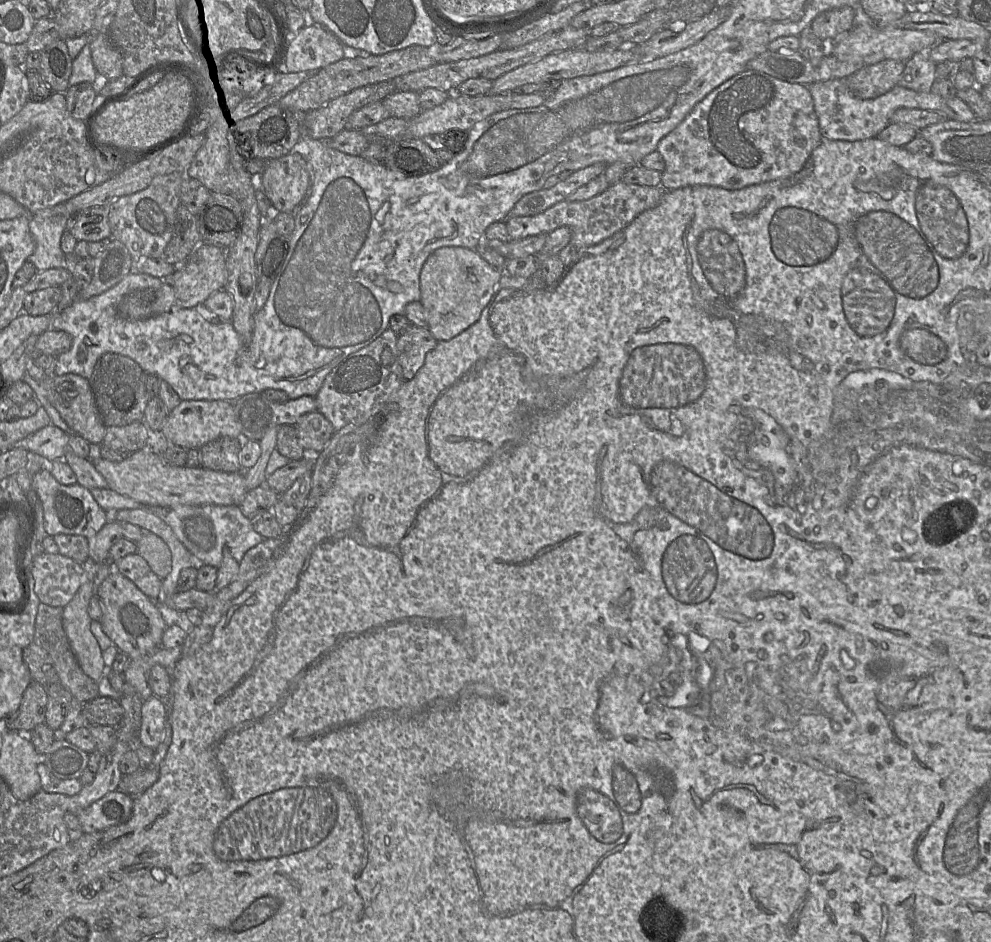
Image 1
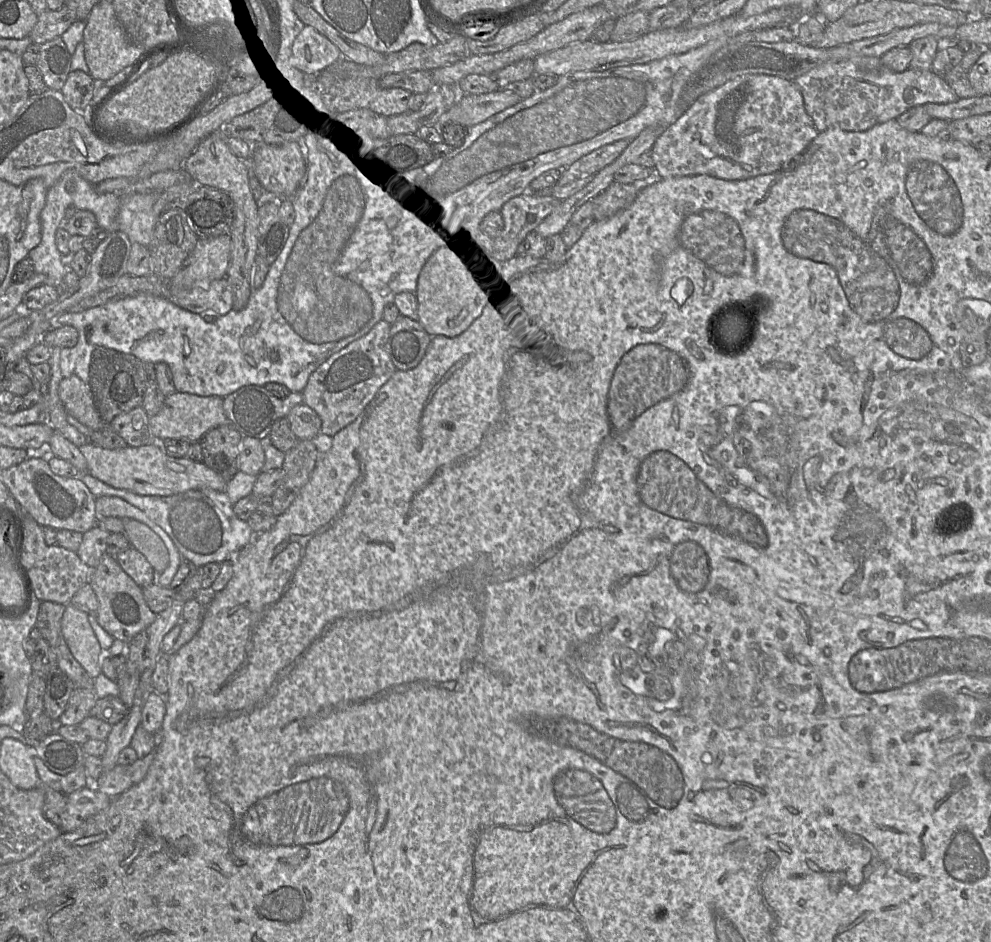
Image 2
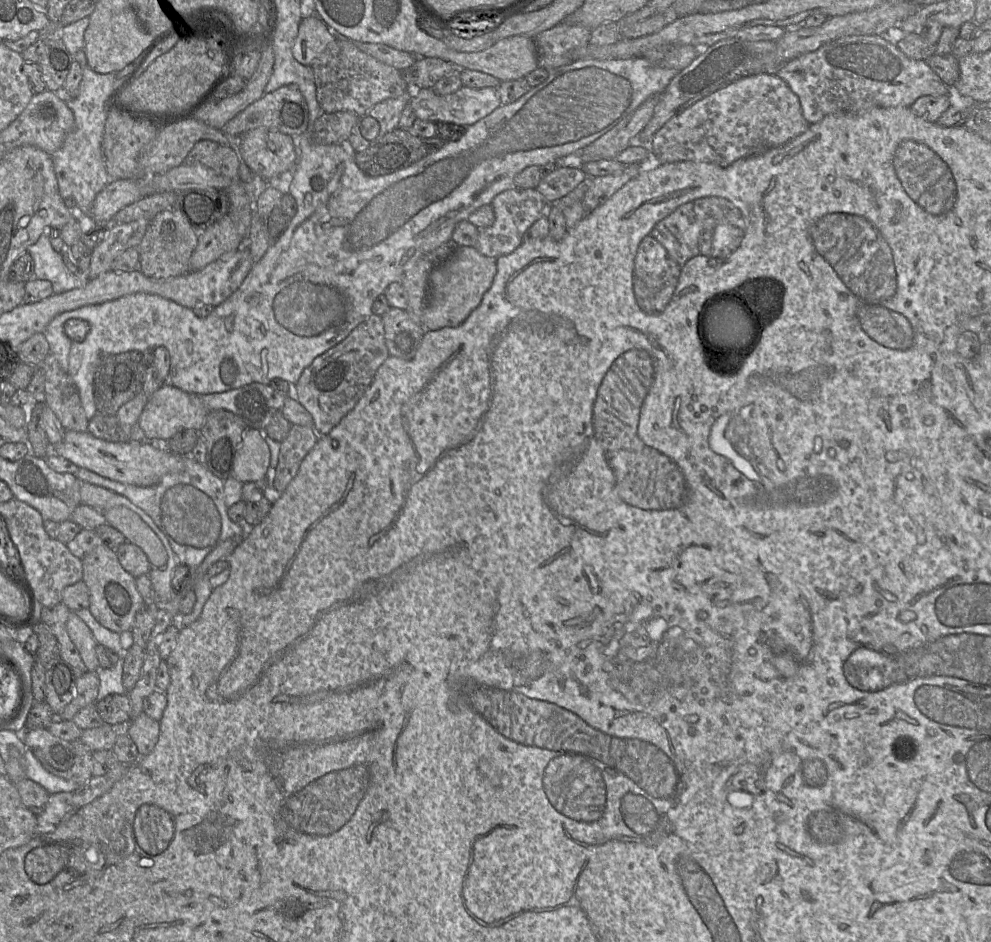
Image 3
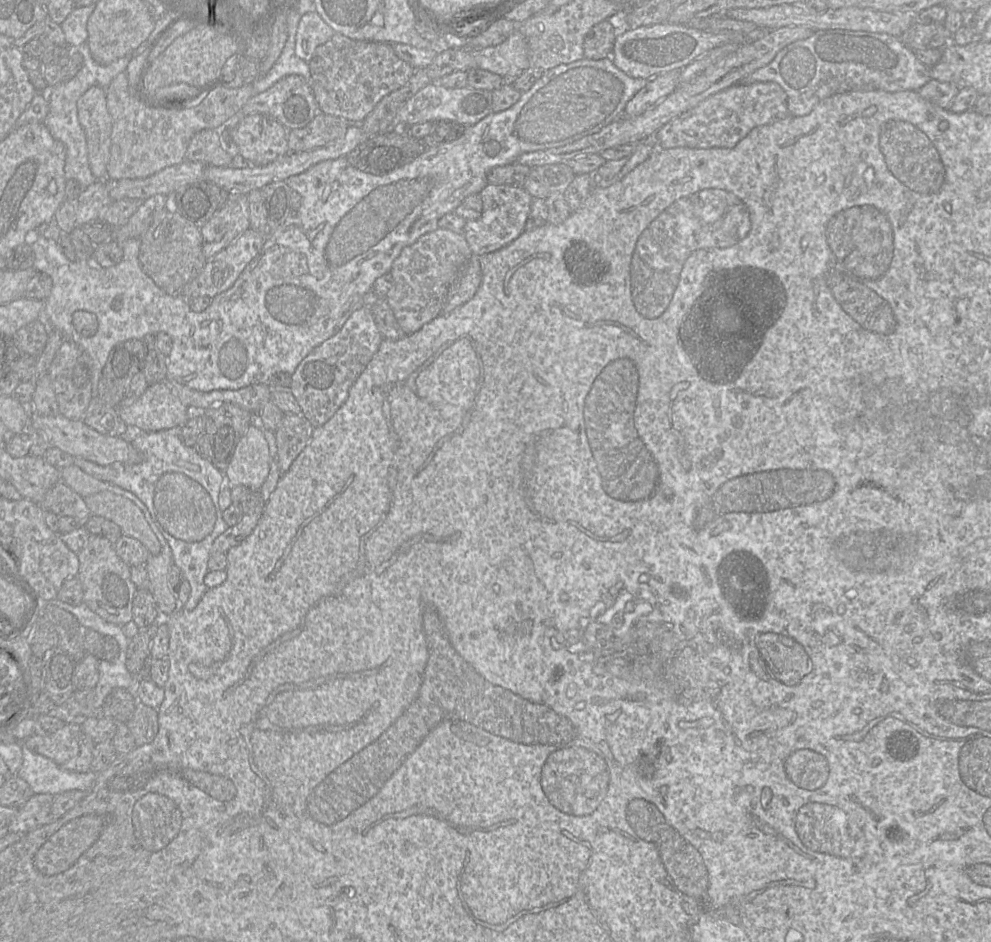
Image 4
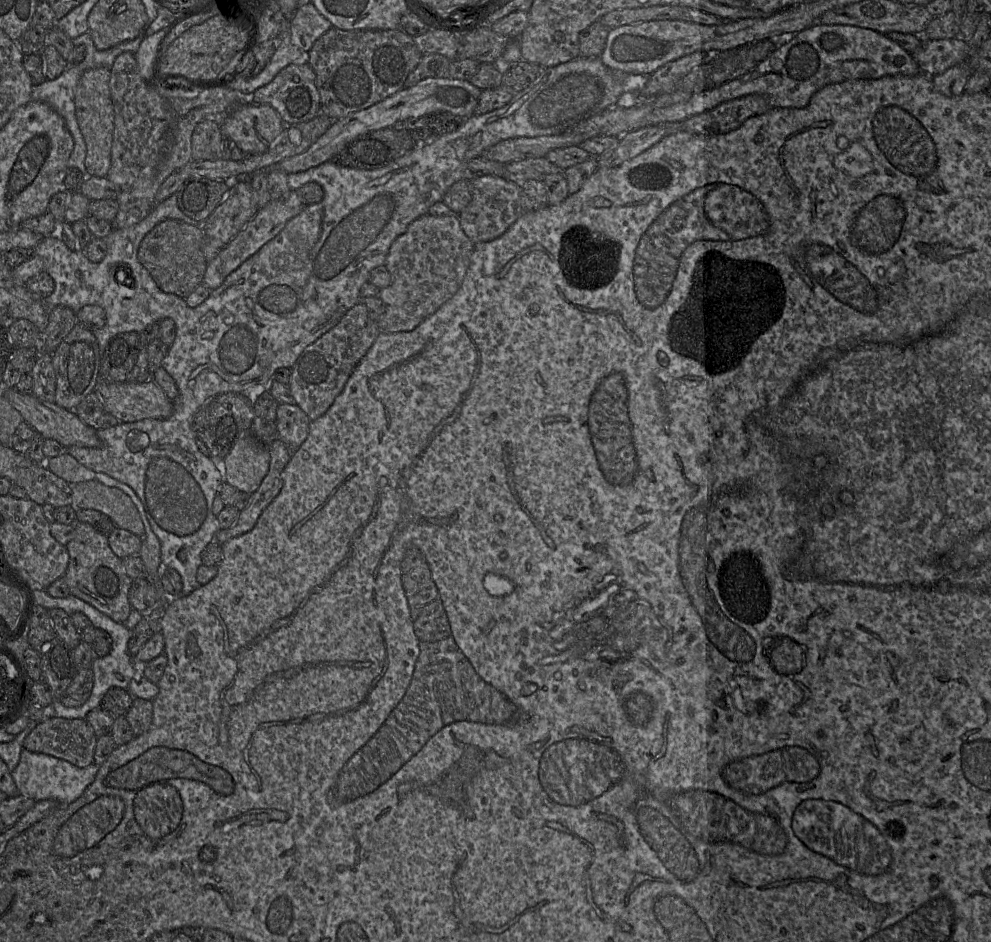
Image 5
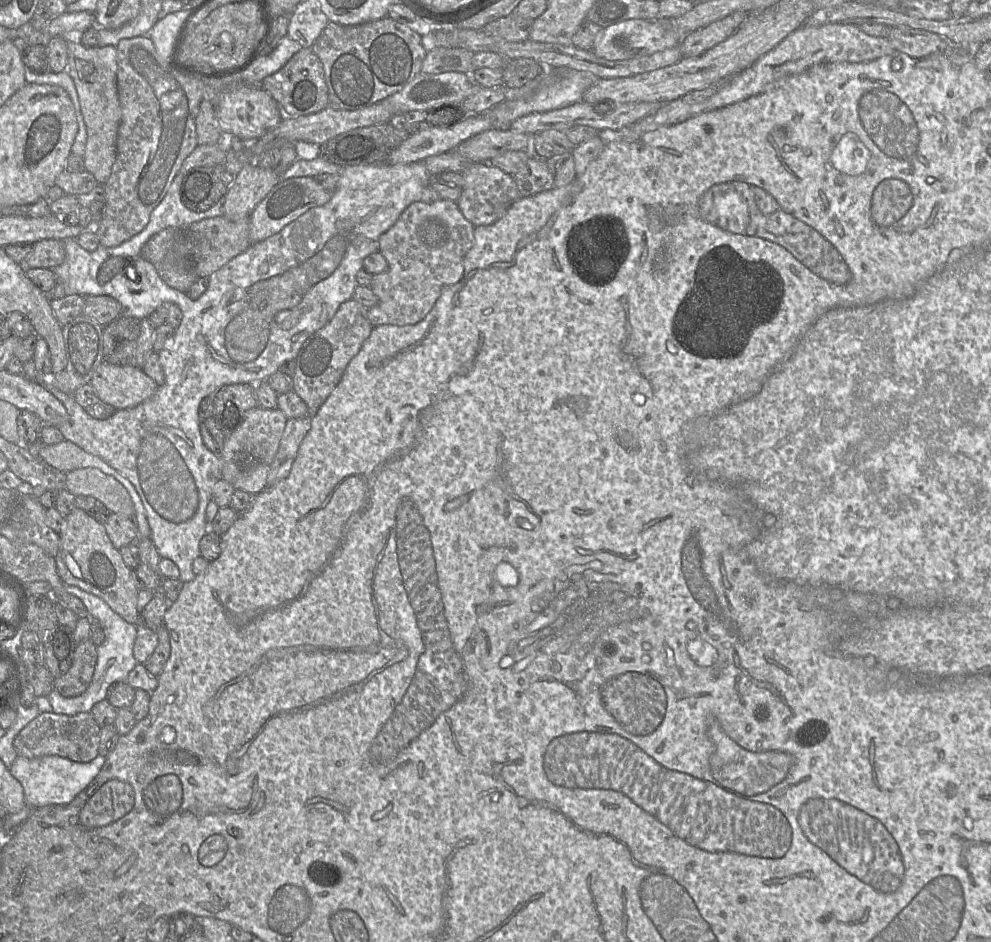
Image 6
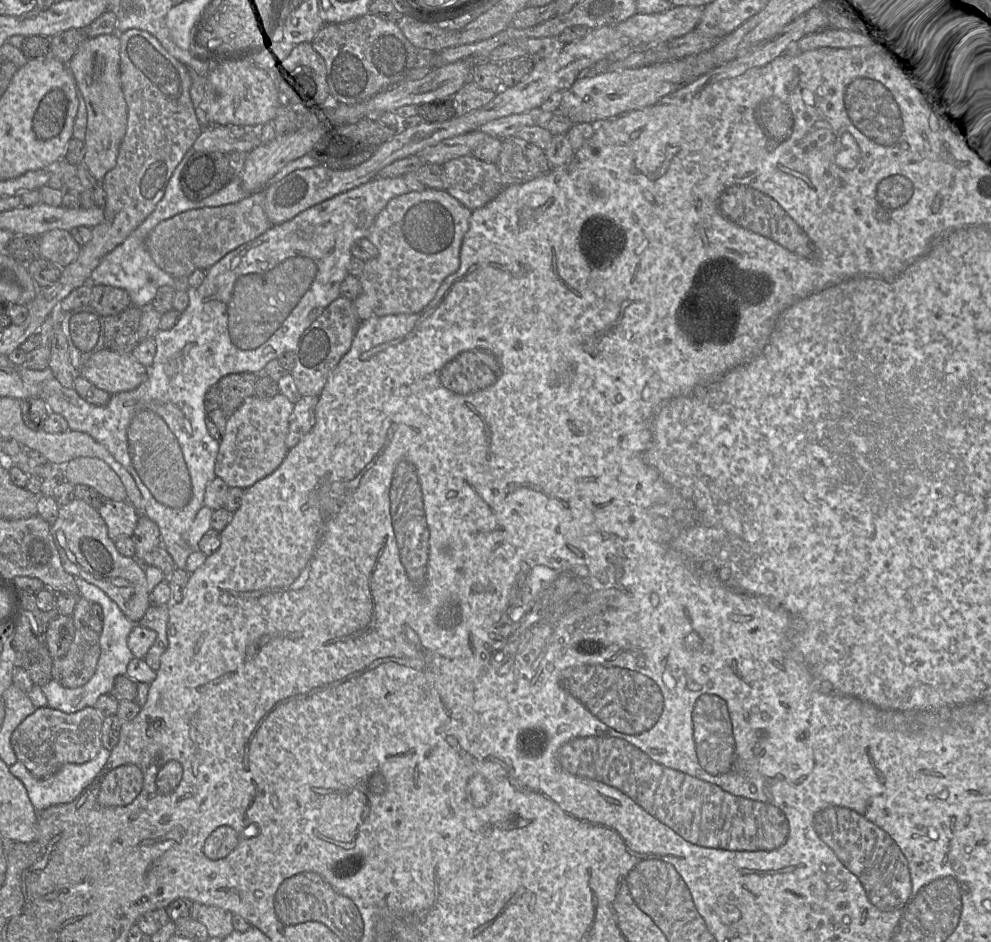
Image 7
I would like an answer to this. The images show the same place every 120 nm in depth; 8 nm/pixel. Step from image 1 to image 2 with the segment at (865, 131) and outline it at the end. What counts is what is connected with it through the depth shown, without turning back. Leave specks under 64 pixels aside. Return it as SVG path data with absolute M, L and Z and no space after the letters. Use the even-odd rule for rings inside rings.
M873 56L826 62L793 82L800 90L805 110L819 133L831 127L844 131L865 131L896 119L914 106L946 104L959 99L945 80L931 69L908 68L903 72L895 72L884 66L880 57Z

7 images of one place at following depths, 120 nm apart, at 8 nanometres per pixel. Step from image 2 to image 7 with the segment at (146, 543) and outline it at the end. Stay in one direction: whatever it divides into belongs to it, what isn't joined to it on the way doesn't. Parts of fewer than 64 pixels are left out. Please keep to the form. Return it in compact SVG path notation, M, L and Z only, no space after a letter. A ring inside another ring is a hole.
M79 457L64 465L66 481L74 486L82 484L95 489L105 499L126 501L125 487L115 471L103 460Z

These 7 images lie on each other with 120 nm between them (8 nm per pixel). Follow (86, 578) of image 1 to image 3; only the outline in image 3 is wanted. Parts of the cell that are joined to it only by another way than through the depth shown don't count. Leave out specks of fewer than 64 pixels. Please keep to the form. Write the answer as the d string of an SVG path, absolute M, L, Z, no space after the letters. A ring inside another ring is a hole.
M70 611L66 629L87 670L95 672L99 667L95 652L95 646L98 642L95 640L90 628L75 612Z

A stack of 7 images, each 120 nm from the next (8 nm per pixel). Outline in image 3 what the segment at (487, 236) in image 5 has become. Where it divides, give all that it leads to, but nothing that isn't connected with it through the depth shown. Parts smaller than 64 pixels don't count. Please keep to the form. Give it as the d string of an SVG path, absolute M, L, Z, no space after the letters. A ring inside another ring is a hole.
M514 187L496 195L491 205L495 220L489 227L478 228L479 233L475 248L481 254L496 259L511 253L522 243L525 232L536 220L546 214L550 204L537 189Z

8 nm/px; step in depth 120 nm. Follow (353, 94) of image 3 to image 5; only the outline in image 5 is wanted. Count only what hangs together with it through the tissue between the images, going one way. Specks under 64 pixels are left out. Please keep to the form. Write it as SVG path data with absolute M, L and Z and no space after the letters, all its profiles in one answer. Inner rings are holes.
M332 26L315 41L308 52L308 63L315 72L316 87L320 95L320 113L334 120L341 119L395 94L404 87L408 75L416 68L422 57L423 54L417 48L414 37L400 28L342 30Z

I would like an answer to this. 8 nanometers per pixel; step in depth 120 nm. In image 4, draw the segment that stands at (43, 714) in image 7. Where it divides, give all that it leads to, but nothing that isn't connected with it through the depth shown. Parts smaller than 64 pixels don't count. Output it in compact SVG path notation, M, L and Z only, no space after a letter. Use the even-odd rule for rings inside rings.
M65 723L53 733L32 735L23 741L32 752L52 759L64 770L79 773L91 770L95 744L78 723Z

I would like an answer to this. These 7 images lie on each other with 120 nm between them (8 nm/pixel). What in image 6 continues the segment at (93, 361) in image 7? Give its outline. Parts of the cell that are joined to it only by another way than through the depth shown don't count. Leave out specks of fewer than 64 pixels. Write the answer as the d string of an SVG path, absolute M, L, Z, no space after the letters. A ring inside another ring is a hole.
M102 362L90 384L98 397L116 410L137 406L154 395L159 387L140 368Z

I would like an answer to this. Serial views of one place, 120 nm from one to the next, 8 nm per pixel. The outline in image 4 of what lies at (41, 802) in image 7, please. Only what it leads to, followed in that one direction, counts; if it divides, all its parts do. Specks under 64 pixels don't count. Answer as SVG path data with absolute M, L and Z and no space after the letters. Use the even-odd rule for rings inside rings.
M22 743L22 764L16 776L26 781L34 794L60 794L68 790L90 791L97 774L60 768L52 759L32 752Z

